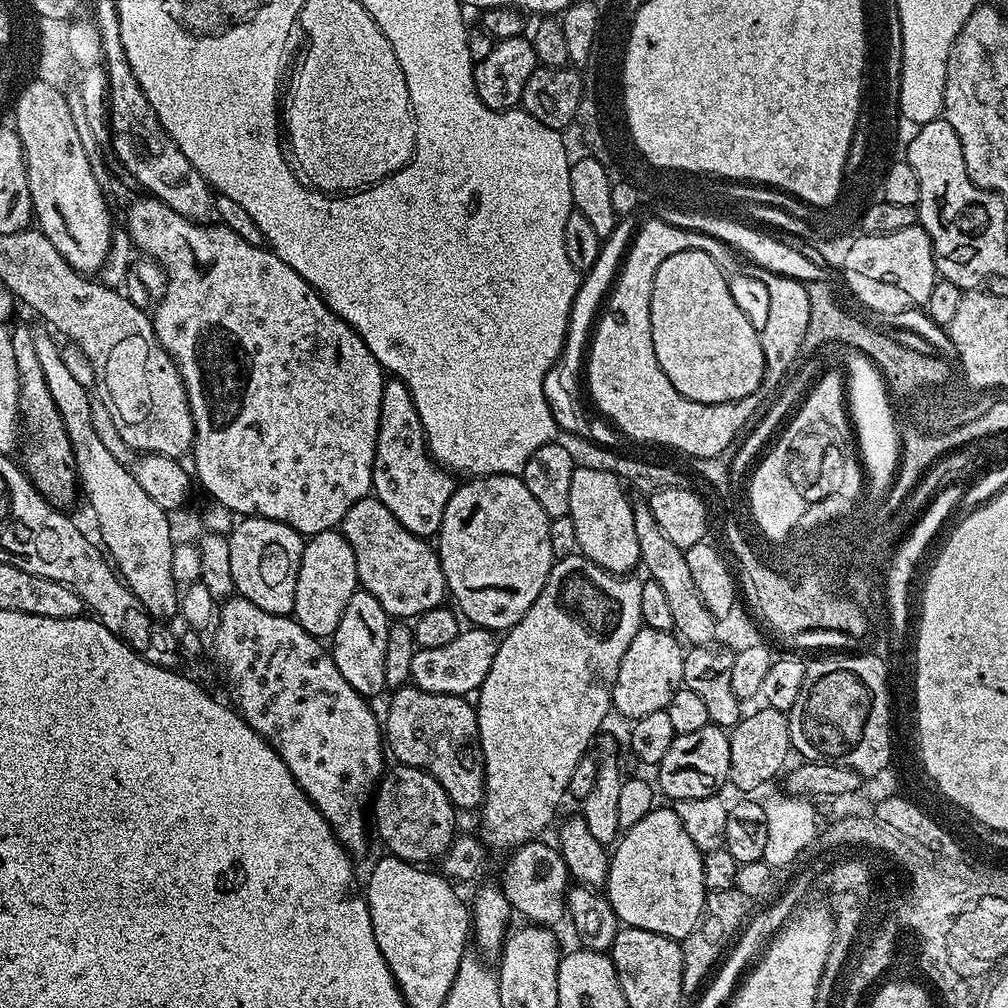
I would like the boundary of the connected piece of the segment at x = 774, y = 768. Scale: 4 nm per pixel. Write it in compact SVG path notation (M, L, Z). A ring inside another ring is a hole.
M762 706L761 709L741 717L739 723L735 725L729 733L730 740L730 774L729 783L736 786L742 794L752 794L762 784L770 781L784 766L788 754L792 752L791 740L789 738L789 728L787 715L776 711L773 708Z

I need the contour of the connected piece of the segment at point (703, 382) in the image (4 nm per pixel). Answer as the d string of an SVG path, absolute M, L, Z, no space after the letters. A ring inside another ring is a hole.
M679 251L658 266L651 291L651 341L658 364L680 394L703 404L726 404L748 397L760 388L765 372L759 329L736 302L718 264L704 251Z

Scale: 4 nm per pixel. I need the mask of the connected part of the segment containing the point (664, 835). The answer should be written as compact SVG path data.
M653 807L652 812L642 818L642 822L627 828L617 839L608 862L606 897L621 925L650 930L654 934L682 942L690 934L690 930L694 930L700 915L704 913L704 857L698 846L690 842L690 834L686 834L686 826L682 826L675 807L660 807Z

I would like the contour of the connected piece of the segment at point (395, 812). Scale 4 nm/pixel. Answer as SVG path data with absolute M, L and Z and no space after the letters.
M399 763L393 767L381 776L374 793L375 835L380 835L391 855L407 864L424 866L429 863L427 860L439 861L458 835L457 809L446 790L428 772Z

